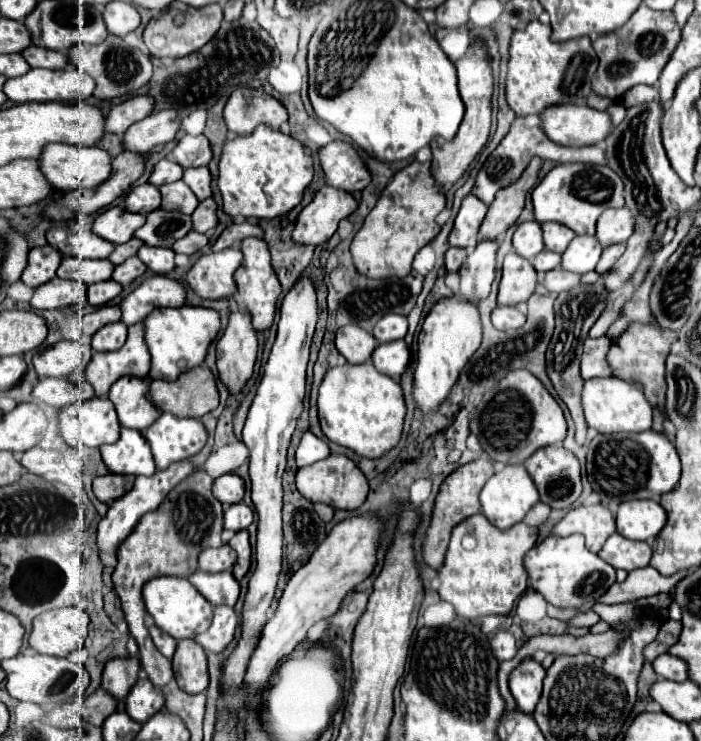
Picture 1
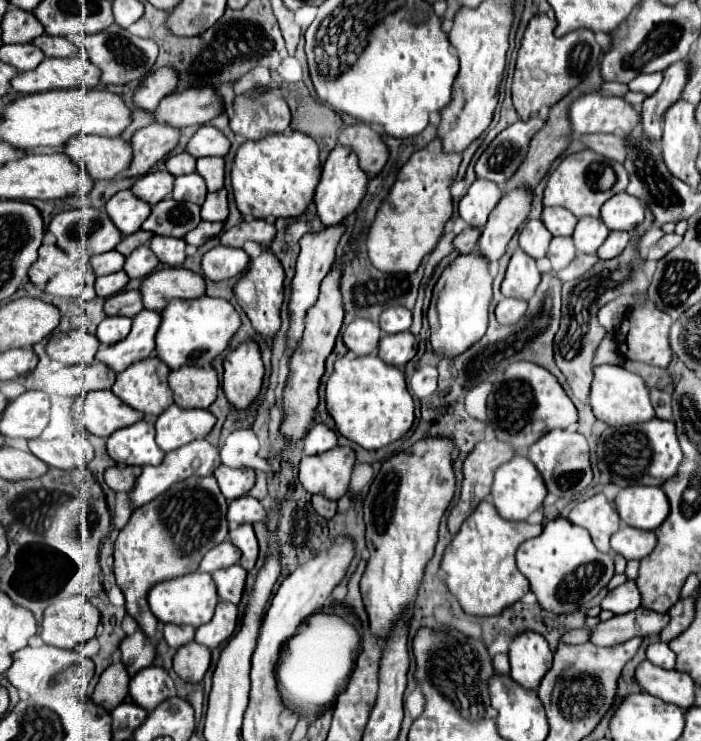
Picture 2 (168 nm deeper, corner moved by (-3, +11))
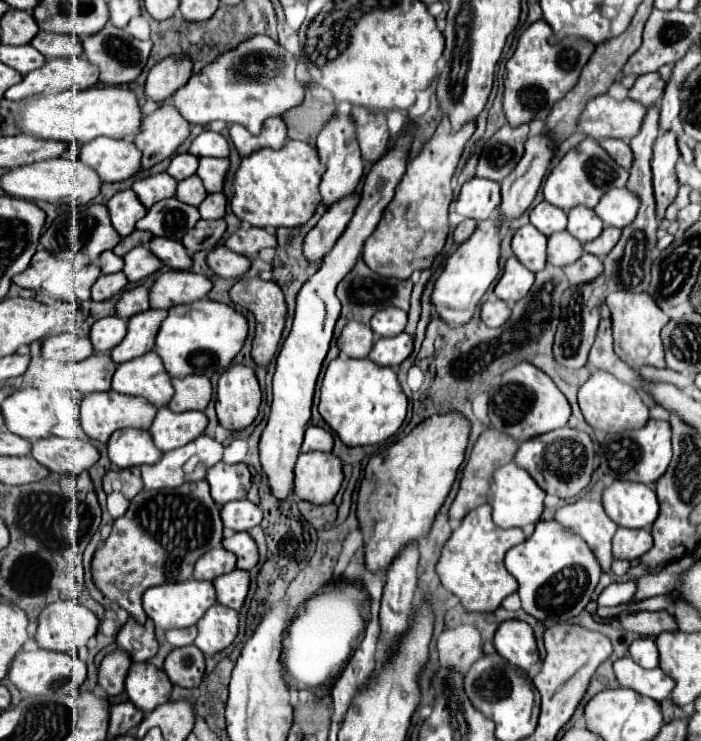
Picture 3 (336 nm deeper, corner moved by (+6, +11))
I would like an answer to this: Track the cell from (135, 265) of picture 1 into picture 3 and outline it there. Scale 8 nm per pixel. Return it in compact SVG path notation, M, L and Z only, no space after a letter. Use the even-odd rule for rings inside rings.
M138 246L124 256L122 272L126 274L126 278L130 282L138 282L138 280L154 274L158 268L160 268L160 260L152 252L148 252L146 246Z

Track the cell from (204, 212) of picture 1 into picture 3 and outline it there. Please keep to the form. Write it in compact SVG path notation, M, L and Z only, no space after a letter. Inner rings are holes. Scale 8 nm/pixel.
M222 192L216 194L208 194L204 198L204 202L198 206L200 214L204 220L216 220L216 218L224 218L226 214L226 196Z

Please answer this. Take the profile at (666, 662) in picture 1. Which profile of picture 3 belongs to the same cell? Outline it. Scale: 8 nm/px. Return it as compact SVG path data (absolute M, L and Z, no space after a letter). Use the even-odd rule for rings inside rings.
M652 638L634 640L630 646L630 656L634 658L636 664L640 664L644 668L658 668L658 662L660 662L658 648Z

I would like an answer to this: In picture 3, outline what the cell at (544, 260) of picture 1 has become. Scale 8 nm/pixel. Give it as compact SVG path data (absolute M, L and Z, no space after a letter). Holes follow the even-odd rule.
M566 230L548 236L548 262L554 266L568 266L584 254L582 244Z

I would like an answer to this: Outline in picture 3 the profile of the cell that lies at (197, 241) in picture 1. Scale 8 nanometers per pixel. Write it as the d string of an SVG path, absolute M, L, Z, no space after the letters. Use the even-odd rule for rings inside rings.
M200 220L192 230L188 230L182 238L184 248L192 254L198 250L212 250L226 230L224 220Z

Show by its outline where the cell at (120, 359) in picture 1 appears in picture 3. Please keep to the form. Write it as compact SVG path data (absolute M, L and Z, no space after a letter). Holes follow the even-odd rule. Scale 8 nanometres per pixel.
M146 310L128 320L128 334L126 338L110 350L110 356L116 364L128 362L136 356L142 356L154 348L154 336L166 318L166 310Z

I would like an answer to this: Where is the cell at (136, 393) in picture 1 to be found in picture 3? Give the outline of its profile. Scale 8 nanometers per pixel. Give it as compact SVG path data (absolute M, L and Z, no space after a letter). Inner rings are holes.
M156 352L120 364L112 380L112 390L126 396L140 396L156 408L166 406L174 394L170 376Z

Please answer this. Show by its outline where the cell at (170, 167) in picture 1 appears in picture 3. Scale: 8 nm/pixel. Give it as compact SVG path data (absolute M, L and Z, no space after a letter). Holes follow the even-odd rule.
M186 152L186 154L174 156L166 172L168 172L172 178L176 178L176 180L184 180L184 178L196 174L196 168L198 168L198 158L196 158L196 156L190 156L190 154Z

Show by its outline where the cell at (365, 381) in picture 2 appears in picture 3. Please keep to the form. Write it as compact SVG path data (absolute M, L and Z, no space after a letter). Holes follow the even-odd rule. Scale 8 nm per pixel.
M334 358L320 388L320 414L346 446L368 446L390 438L406 418L408 400L392 368L380 368L368 358Z

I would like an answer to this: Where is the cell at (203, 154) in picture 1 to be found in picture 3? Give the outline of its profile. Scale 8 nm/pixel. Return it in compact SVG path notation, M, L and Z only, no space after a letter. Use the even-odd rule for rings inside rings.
M204 130L190 144L190 154L198 156L198 158L202 158L202 156L226 158L228 156L228 142L226 142L226 138L222 134L212 132L212 130Z

